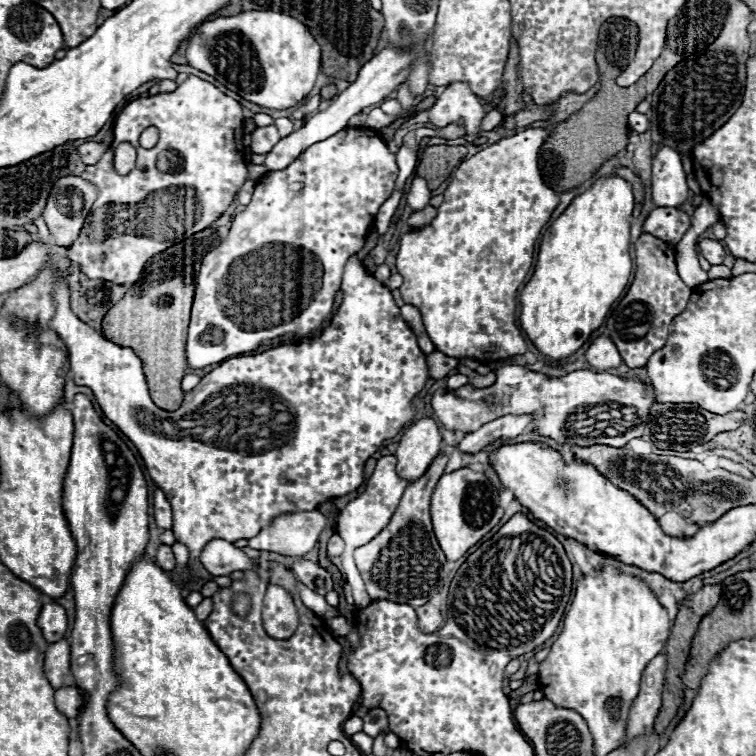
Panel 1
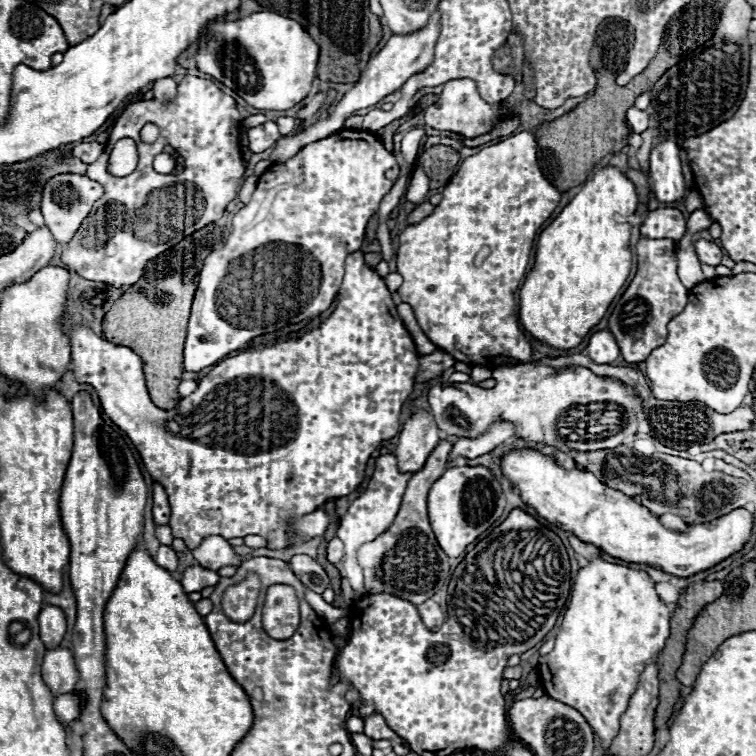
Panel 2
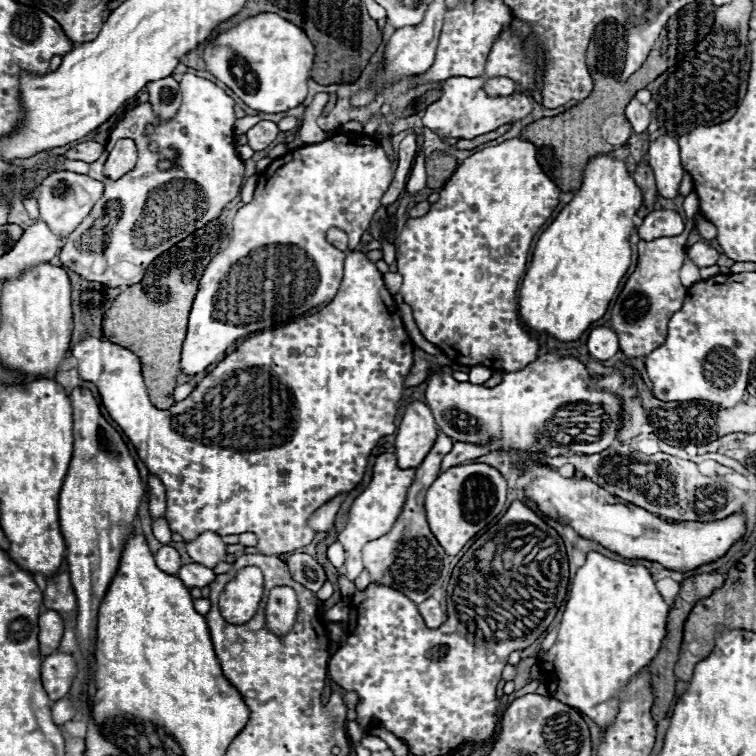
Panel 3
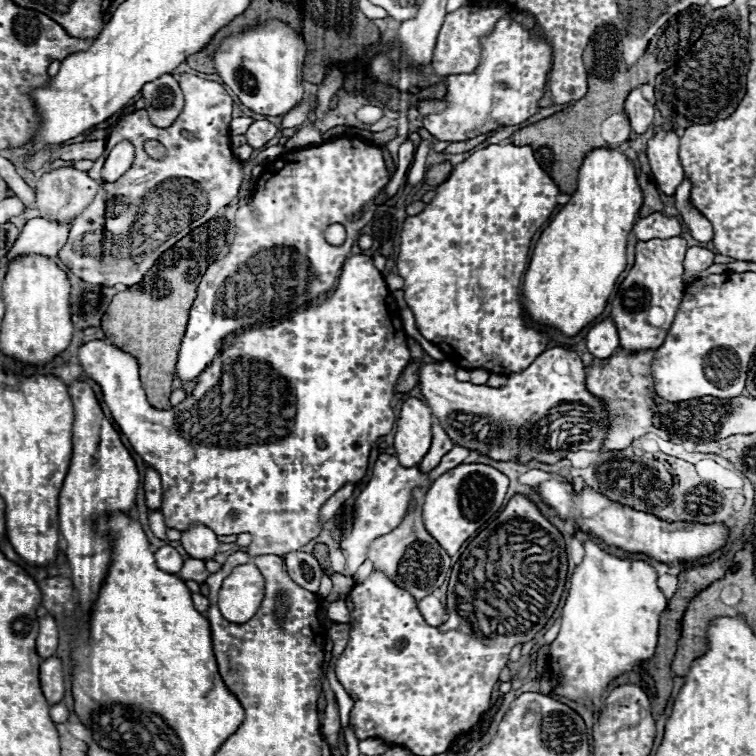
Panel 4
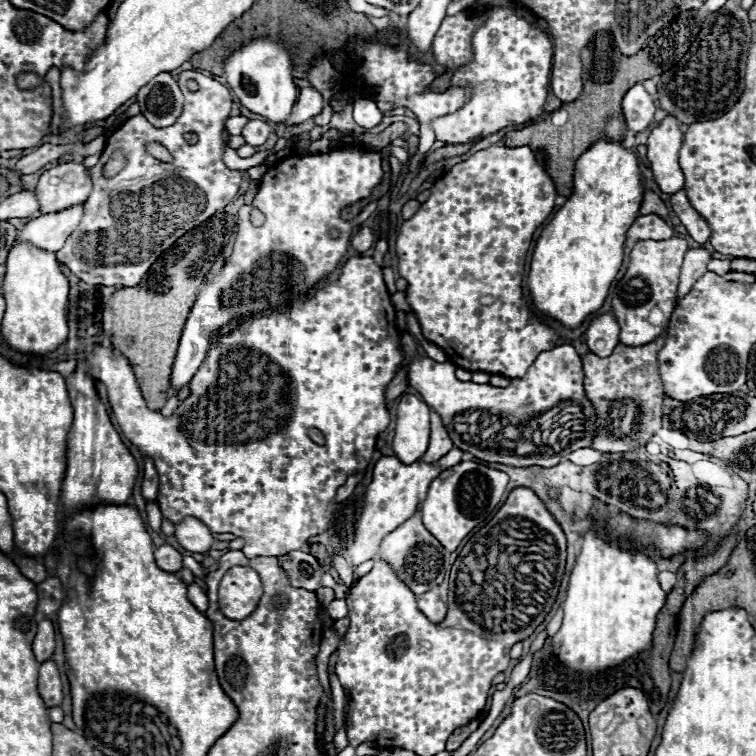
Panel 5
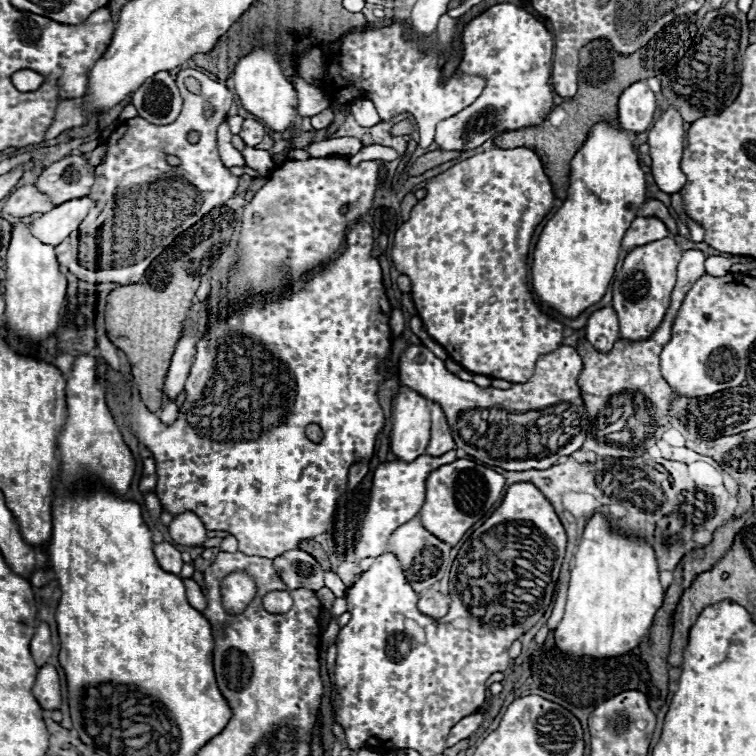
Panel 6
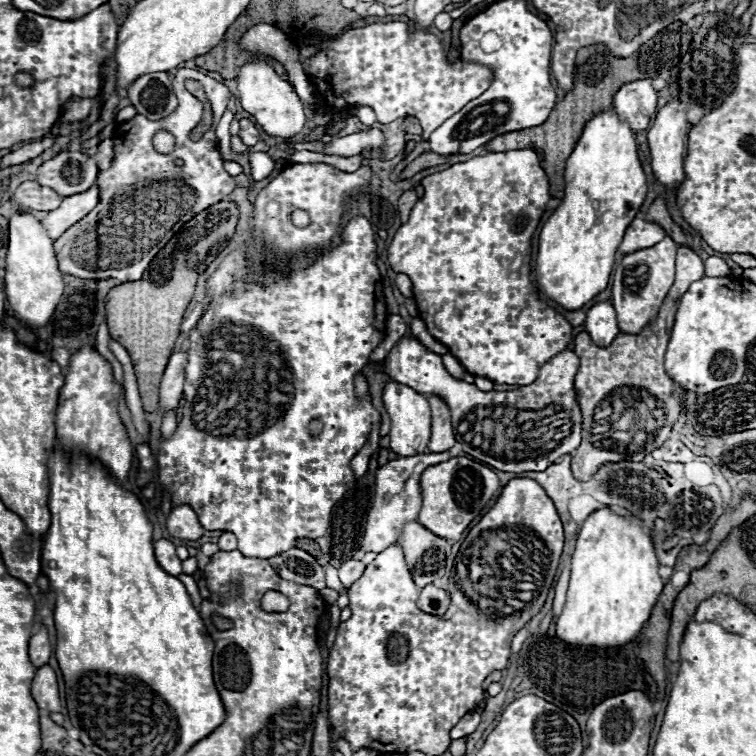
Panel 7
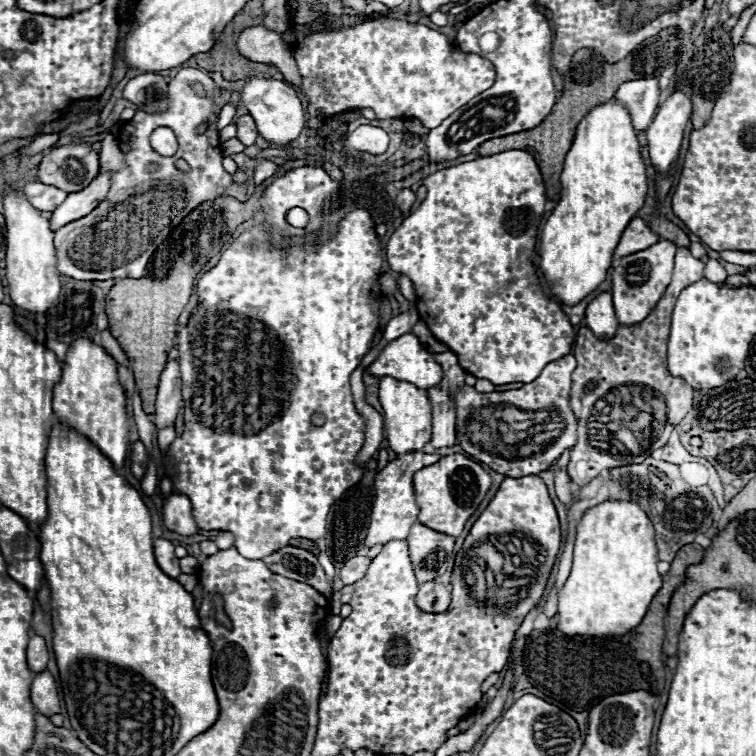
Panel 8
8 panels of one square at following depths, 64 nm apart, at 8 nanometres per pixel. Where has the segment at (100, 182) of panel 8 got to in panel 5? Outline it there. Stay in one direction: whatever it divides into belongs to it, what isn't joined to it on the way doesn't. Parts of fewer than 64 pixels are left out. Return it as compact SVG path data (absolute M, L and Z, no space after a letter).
M74 206L62 212L44 214L38 218L32 218L20 232L22 242L32 242L32 246L40 246L48 252L58 252L66 238L74 232L82 218L84 206Z

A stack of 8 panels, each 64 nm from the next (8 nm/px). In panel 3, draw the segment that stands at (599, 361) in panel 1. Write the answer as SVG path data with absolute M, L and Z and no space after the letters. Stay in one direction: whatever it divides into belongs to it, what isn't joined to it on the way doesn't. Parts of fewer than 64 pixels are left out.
M594 328L588 336L588 350L600 362L606 362L618 354L618 336L612 328Z

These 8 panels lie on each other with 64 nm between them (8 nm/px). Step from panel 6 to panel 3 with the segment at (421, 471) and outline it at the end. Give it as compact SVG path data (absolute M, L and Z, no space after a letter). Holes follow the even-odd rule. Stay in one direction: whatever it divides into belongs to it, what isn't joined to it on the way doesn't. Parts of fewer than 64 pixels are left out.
M456 442L454 448L442 460L442 472L448 470L448 468L452 468L452 466L458 466L460 462L484 456L490 450L492 450L492 442L484 442L484 446L480 446L480 444L472 446L472 444L466 444L466 442ZM380 454L376 458L374 464L374 476L370 480L370 484L366 486L366 490L354 500L354 504L350 506L348 512L348 520L344 530L338 534L338 540L342 542L344 550L346 550L346 576L354 582L360 572L362 572L362 546L370 540L376 540L380 536L384 536L392 524L396 522L398 514L402 512L404 500L406 500L406 490L414 480L414 468L410 470L400 470L396 466L396 456L394 454Z

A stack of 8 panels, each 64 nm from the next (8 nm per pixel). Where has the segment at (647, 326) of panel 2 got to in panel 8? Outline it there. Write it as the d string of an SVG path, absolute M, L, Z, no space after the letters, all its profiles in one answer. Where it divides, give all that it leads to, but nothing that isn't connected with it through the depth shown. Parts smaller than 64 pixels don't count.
M660 240L658 244L628 254L620 260L620 264L612 272L612 296L614 296L614 308L616 318L622 326L636 326L640 324L658 304L664 290L668 288L668 282L672 278L674 270L674 254L676 246L668 240Z

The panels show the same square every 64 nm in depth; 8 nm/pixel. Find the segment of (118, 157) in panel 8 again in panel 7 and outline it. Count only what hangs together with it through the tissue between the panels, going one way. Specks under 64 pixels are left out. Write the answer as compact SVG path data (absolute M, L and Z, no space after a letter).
M104 140L98 144L98 152L94 154L94 162L98 164L100 170L106 170L114 158L114 150L112 150L112 140Z

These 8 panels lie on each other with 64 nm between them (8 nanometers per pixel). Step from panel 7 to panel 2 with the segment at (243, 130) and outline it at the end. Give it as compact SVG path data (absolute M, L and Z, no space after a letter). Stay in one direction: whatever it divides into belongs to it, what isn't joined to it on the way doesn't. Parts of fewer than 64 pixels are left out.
M266 122L262 126L254 126L250 128L248 132L248 138L250 138L250 144L248 148L252 152L264 152L268 148L274 146L274 142L280 138L280 132L278 132L278 126L274 122Z

